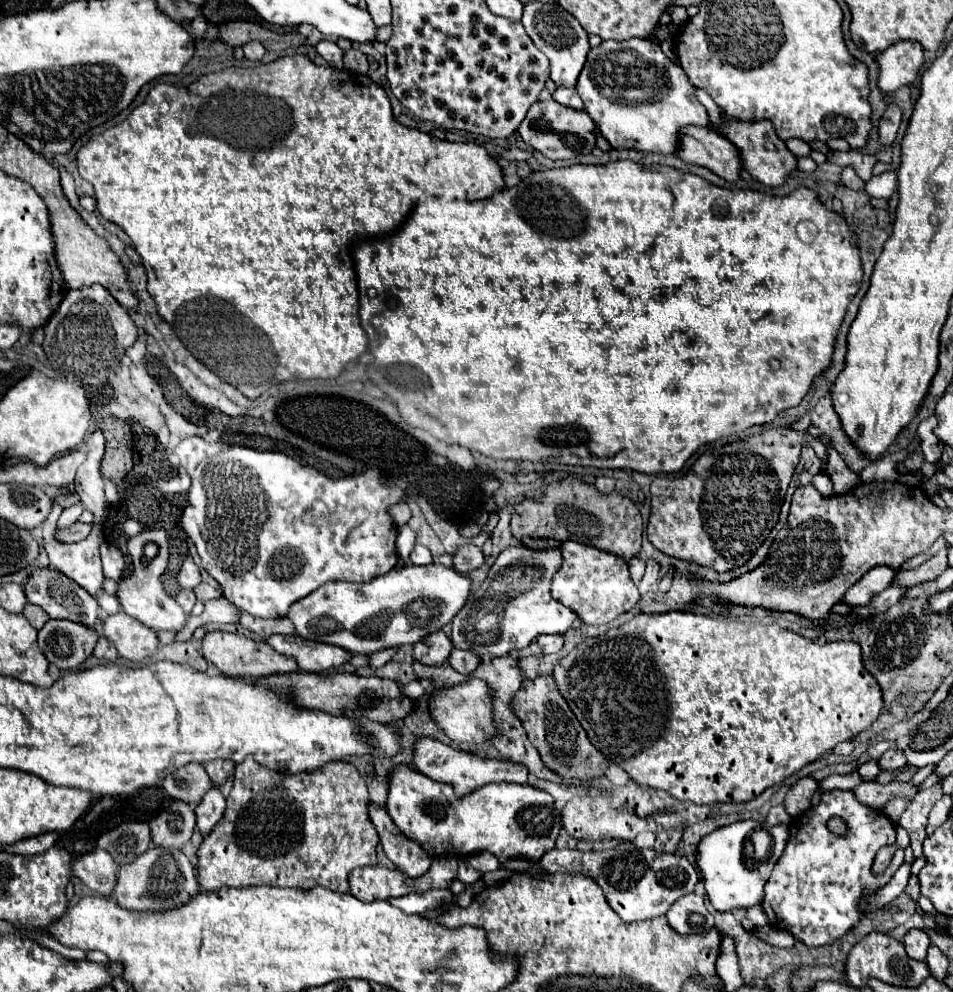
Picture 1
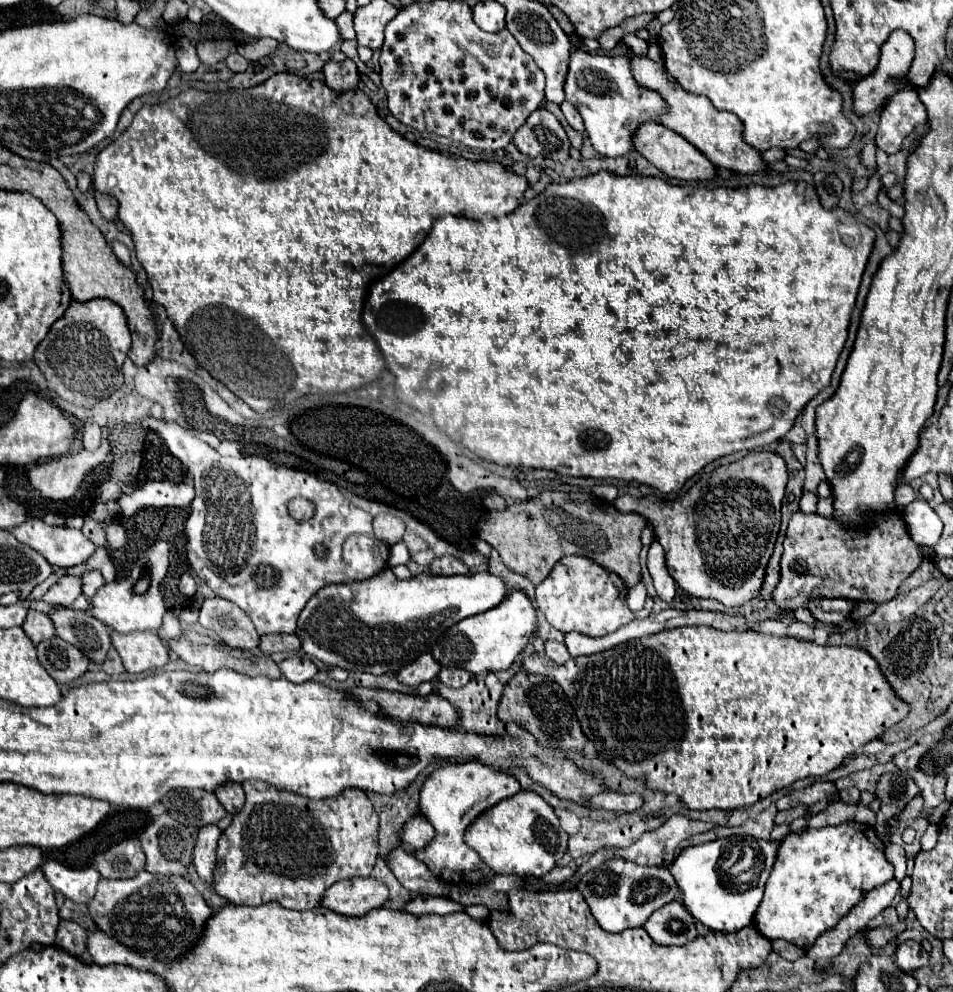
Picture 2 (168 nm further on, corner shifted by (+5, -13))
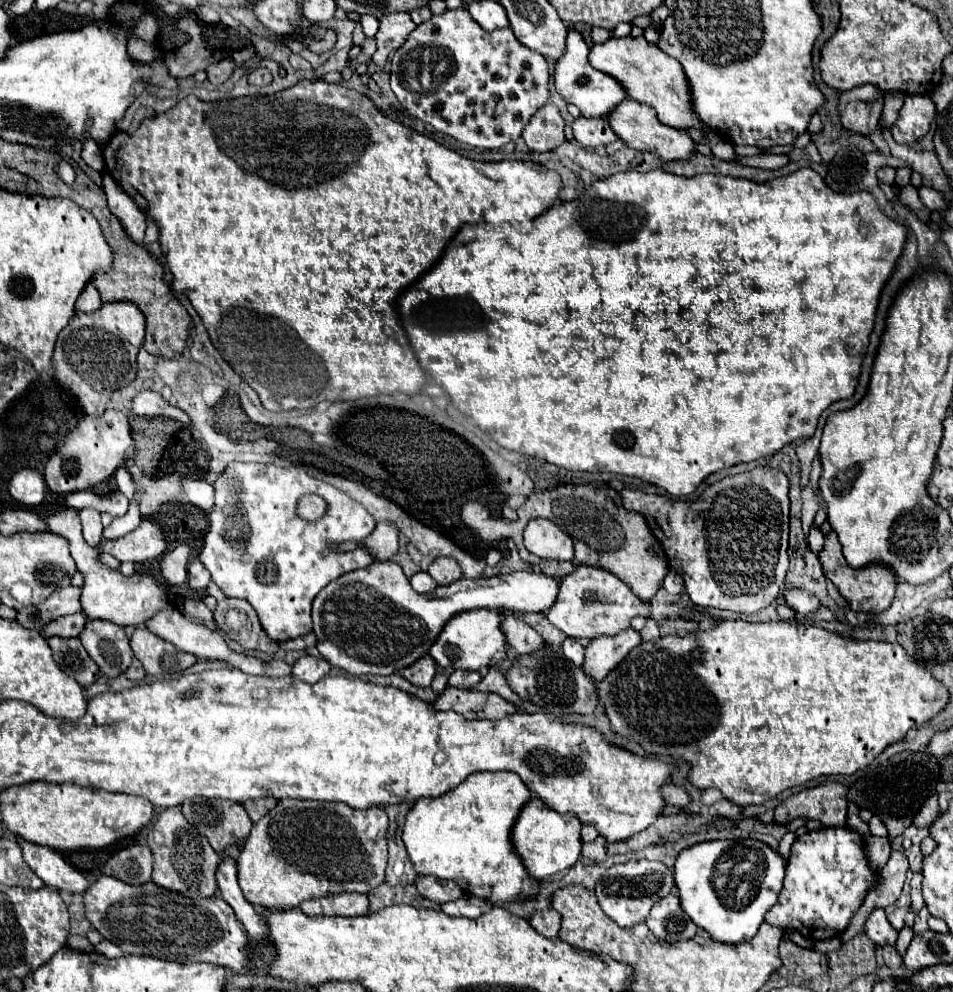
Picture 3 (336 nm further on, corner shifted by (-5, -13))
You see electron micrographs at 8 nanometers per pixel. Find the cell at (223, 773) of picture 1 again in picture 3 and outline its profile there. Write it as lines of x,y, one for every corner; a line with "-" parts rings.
259,798
259,800
247,800
247,802
243,802
243,808
247,810
247,814
249,814
249,818
253,822
261,820
275,806
277,806
275,798

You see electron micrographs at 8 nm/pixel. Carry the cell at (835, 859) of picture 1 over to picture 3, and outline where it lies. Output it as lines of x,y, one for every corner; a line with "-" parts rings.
845,826
805,832
793,842
779,902
767,912
765,922
783,930
797,930
815,942
837,938
877,880
877,874
867,866
863,838
857,832

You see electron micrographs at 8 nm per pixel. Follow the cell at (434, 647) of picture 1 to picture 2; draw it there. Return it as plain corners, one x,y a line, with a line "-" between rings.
421,654
415,662
411,662
409,666
399,670
399,682
417,688
423,682
433,682
437,678
439,670
441,670
441,666
433,658
433,654

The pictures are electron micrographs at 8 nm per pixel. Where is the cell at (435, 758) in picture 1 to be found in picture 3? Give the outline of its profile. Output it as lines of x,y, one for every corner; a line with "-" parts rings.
483,772
473,774
457,788
443,794
443,798
423,798
413,804
407,814
403,828
403,844
407,848
409,860
419,876
435,876
441,880
453,880
465,894
497,902
521,902
531,900
539,894
539,880
535,880
527,868
523,866
515,846
511,842
511,828
521,812
521,808
529,802
531,792
523,782
519,782
517,774
511,772

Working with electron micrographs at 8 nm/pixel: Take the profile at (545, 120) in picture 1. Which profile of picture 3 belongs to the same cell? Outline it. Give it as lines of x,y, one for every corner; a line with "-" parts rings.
545,104
539,108
537,114
529,120
529,124
523,130
523,140
533,152
551,152
559,144
565,142
563,134
565,122
553,104

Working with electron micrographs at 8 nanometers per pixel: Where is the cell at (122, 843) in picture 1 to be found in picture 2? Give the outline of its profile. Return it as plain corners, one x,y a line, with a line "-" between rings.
137,838
125,840
95,860
103,878
135,878
145,868
145,854

